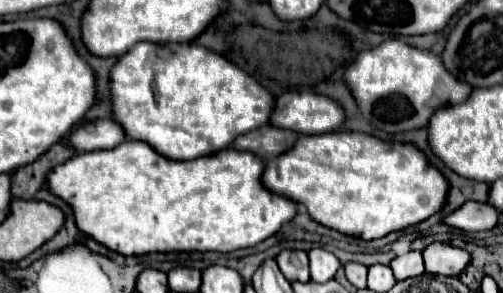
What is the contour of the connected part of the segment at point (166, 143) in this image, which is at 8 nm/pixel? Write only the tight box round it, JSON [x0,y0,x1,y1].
[110,42,274,160]

